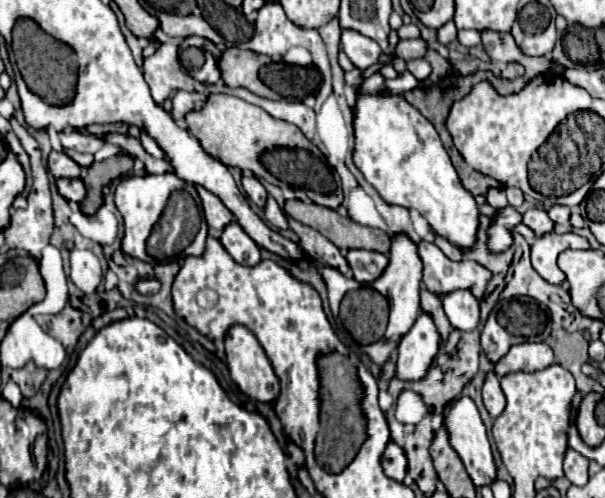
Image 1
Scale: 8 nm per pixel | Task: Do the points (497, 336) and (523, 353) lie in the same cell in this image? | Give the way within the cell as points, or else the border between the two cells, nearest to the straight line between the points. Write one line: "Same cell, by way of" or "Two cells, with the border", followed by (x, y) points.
Two cells, with the border (494, 365), (498, 360), (506, 356), (510, 348), (527, 341)

